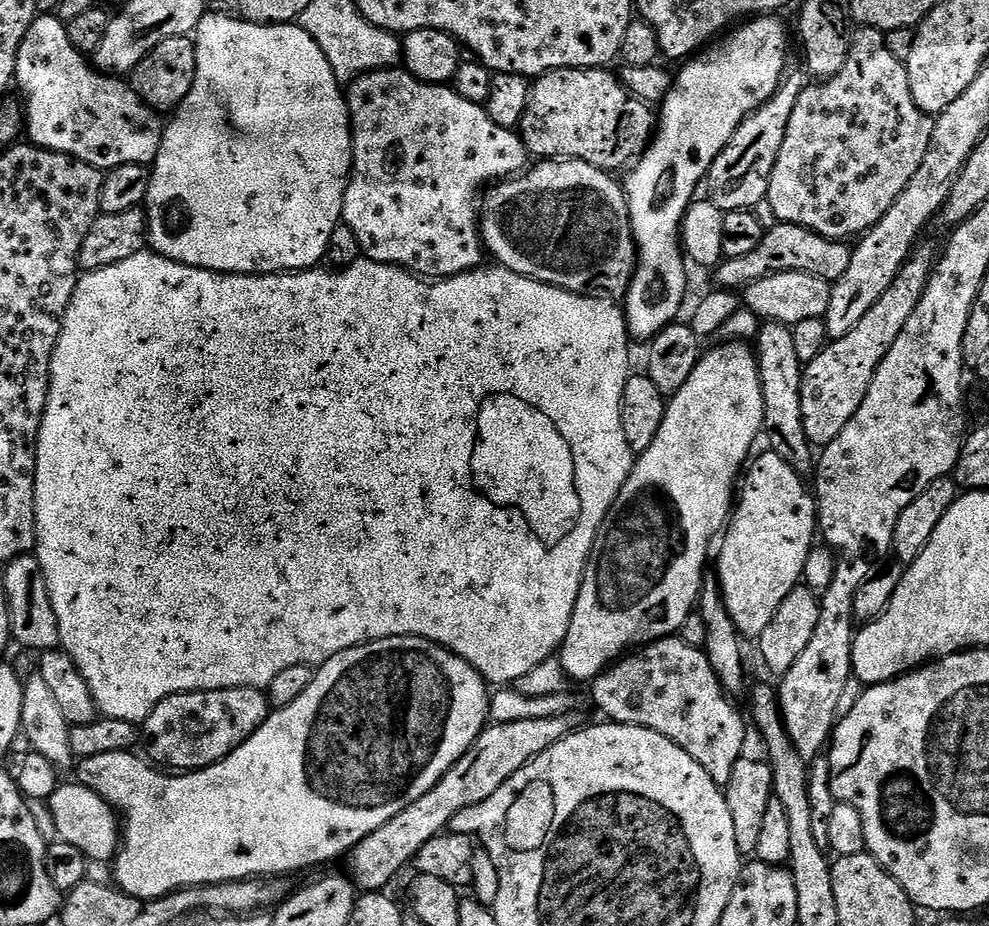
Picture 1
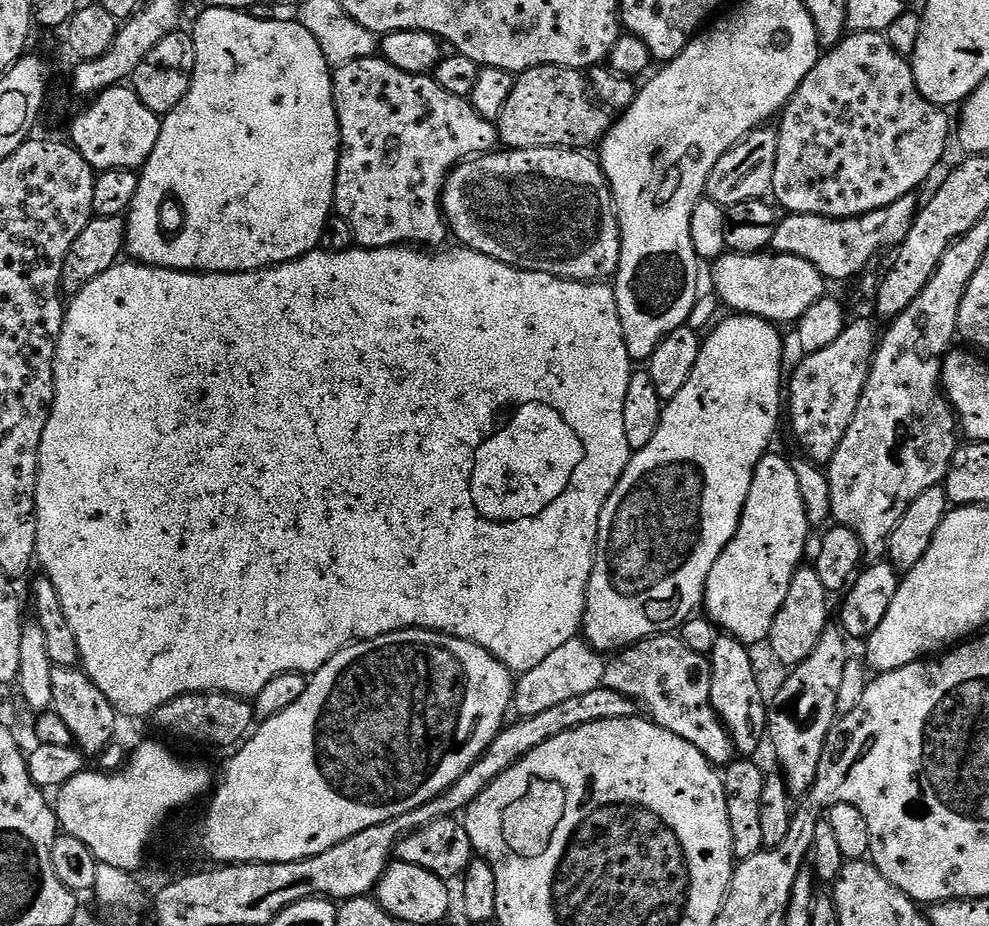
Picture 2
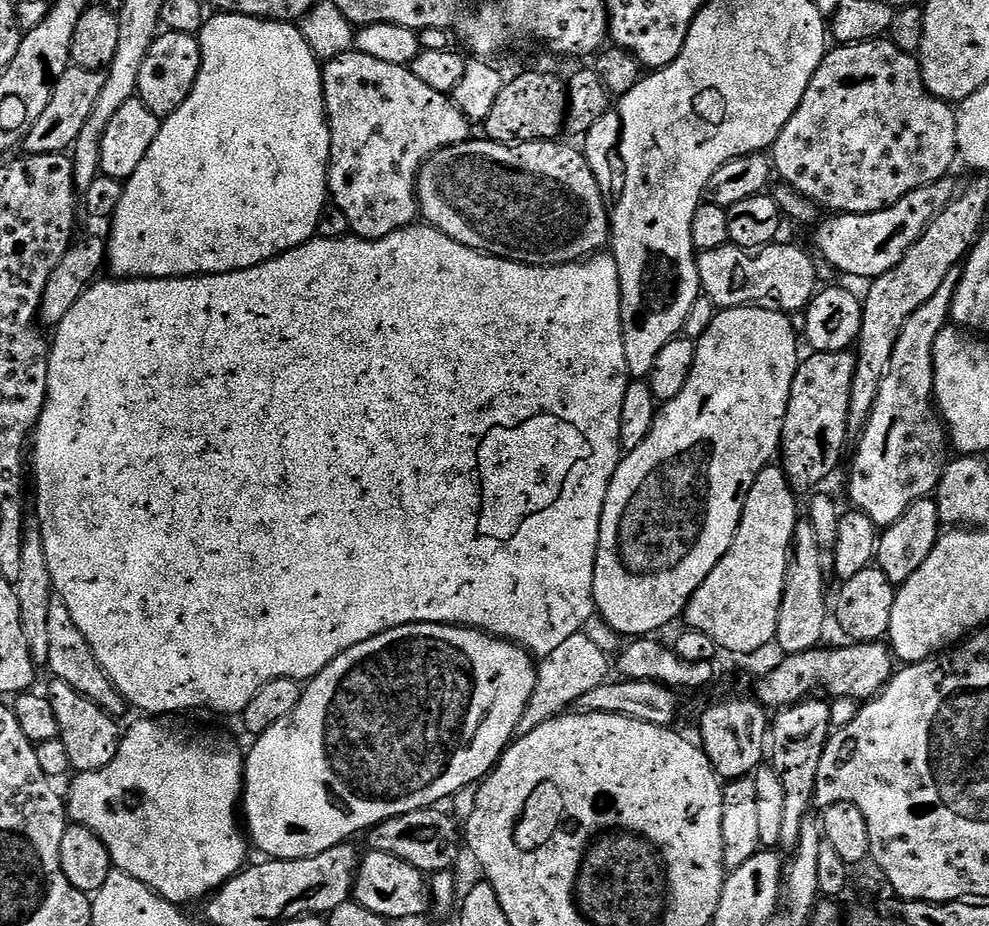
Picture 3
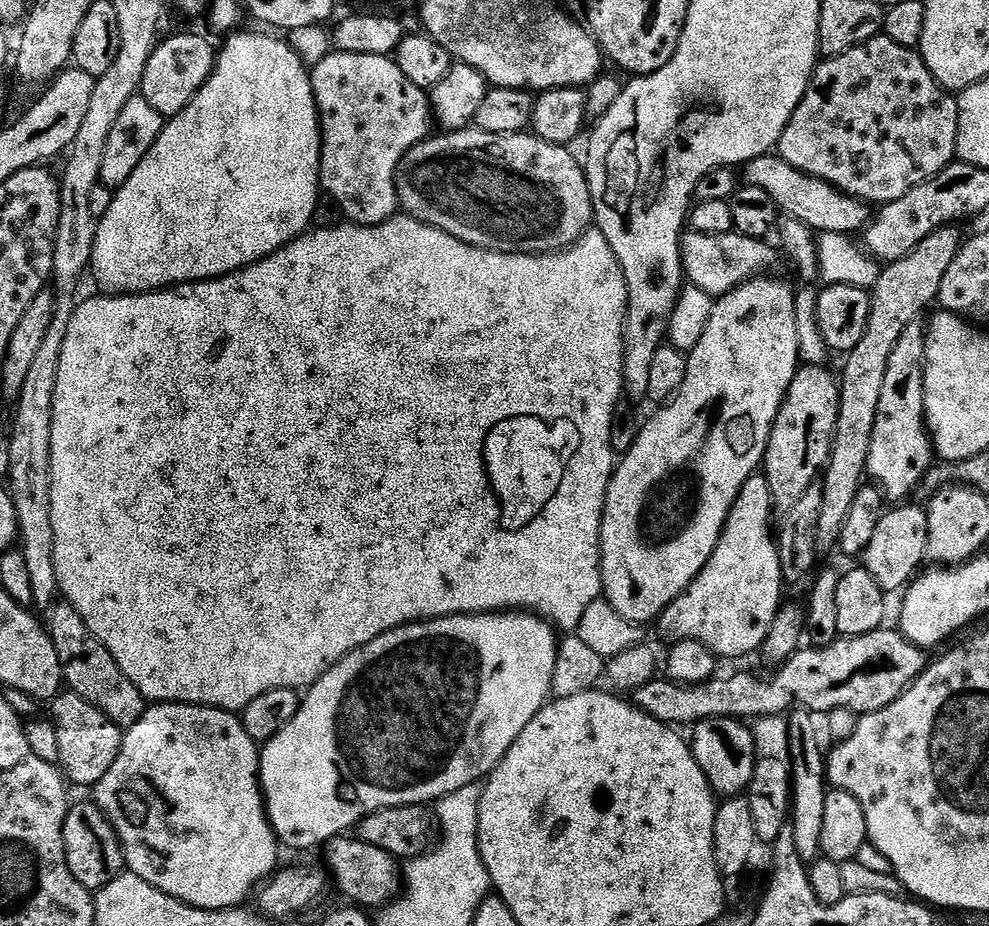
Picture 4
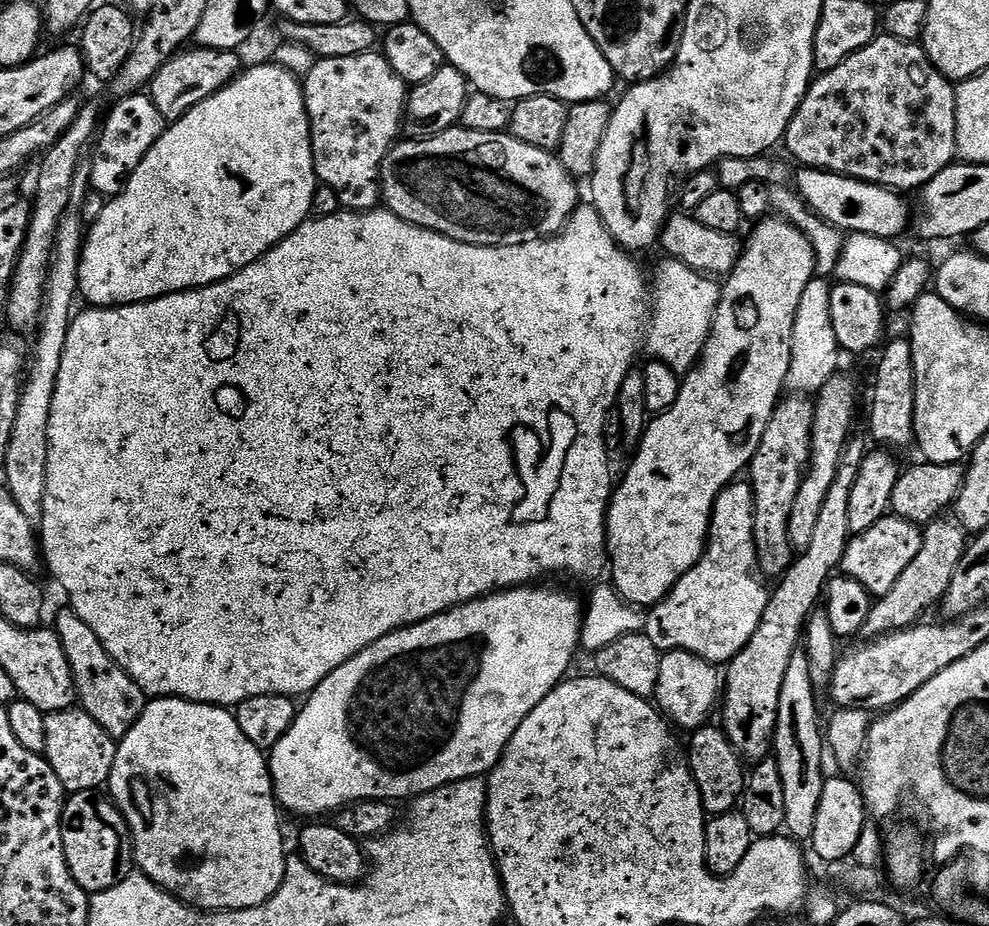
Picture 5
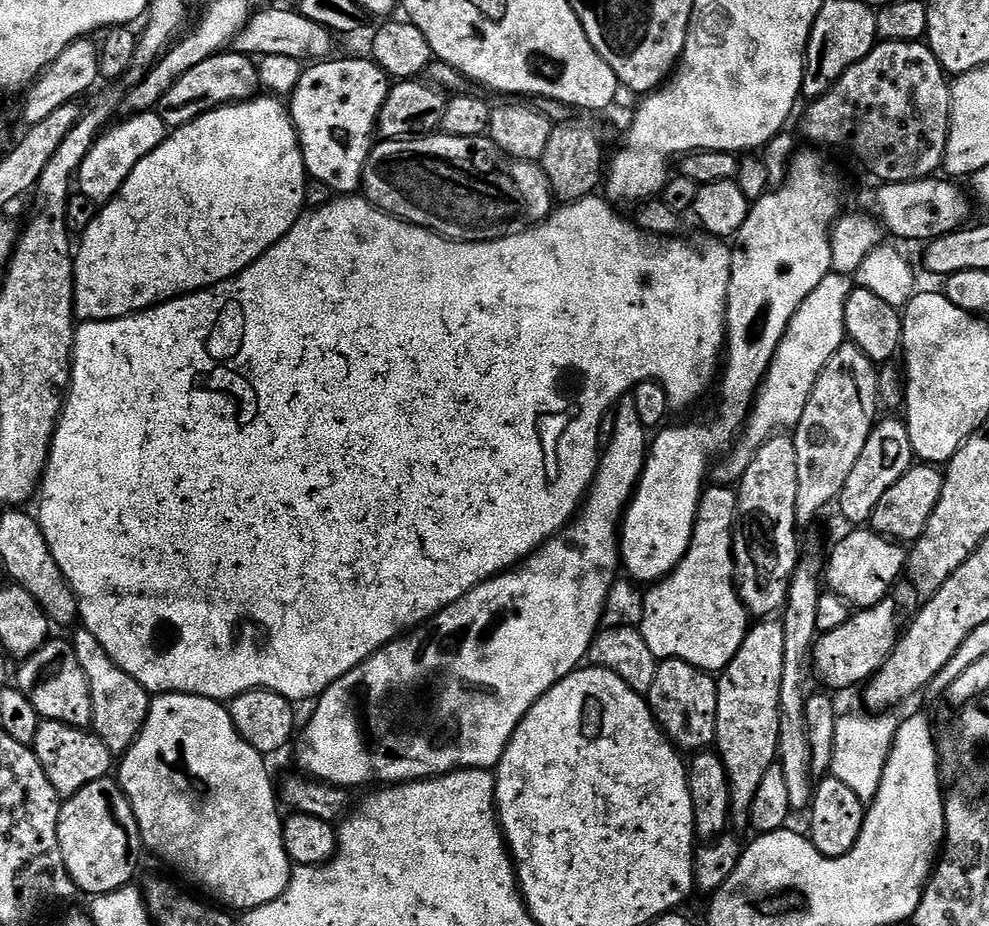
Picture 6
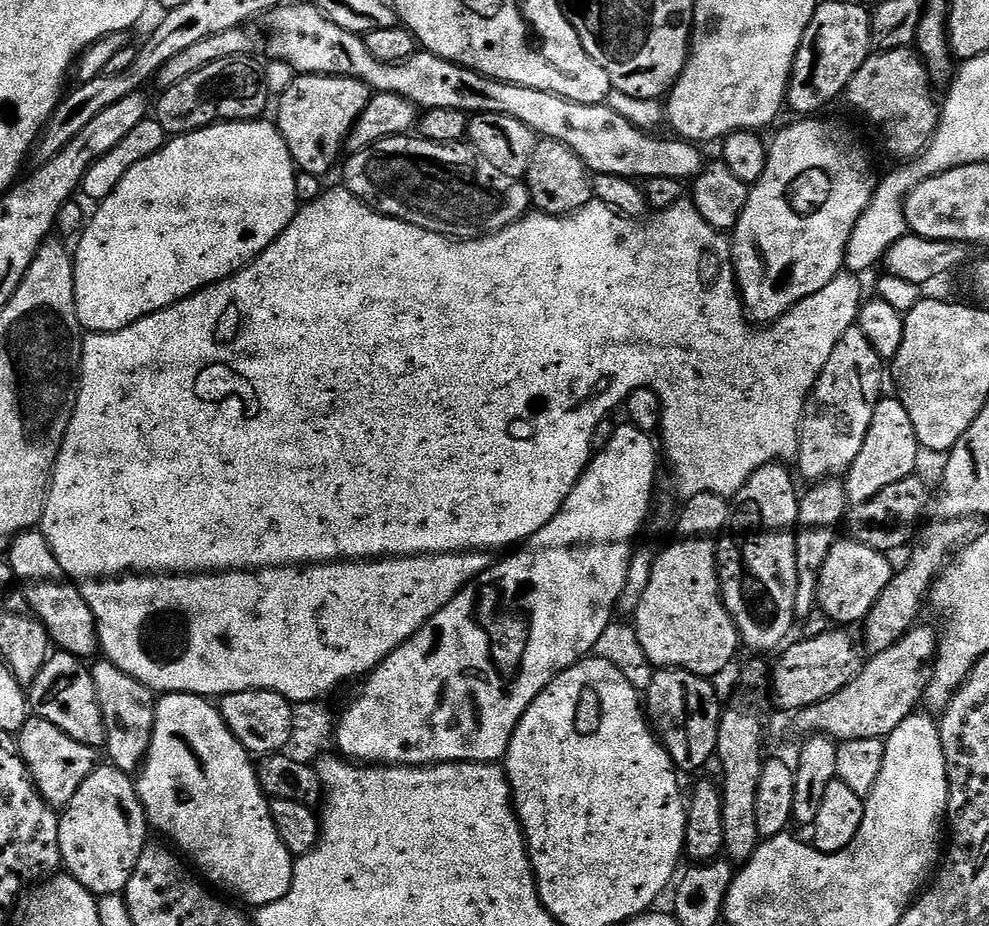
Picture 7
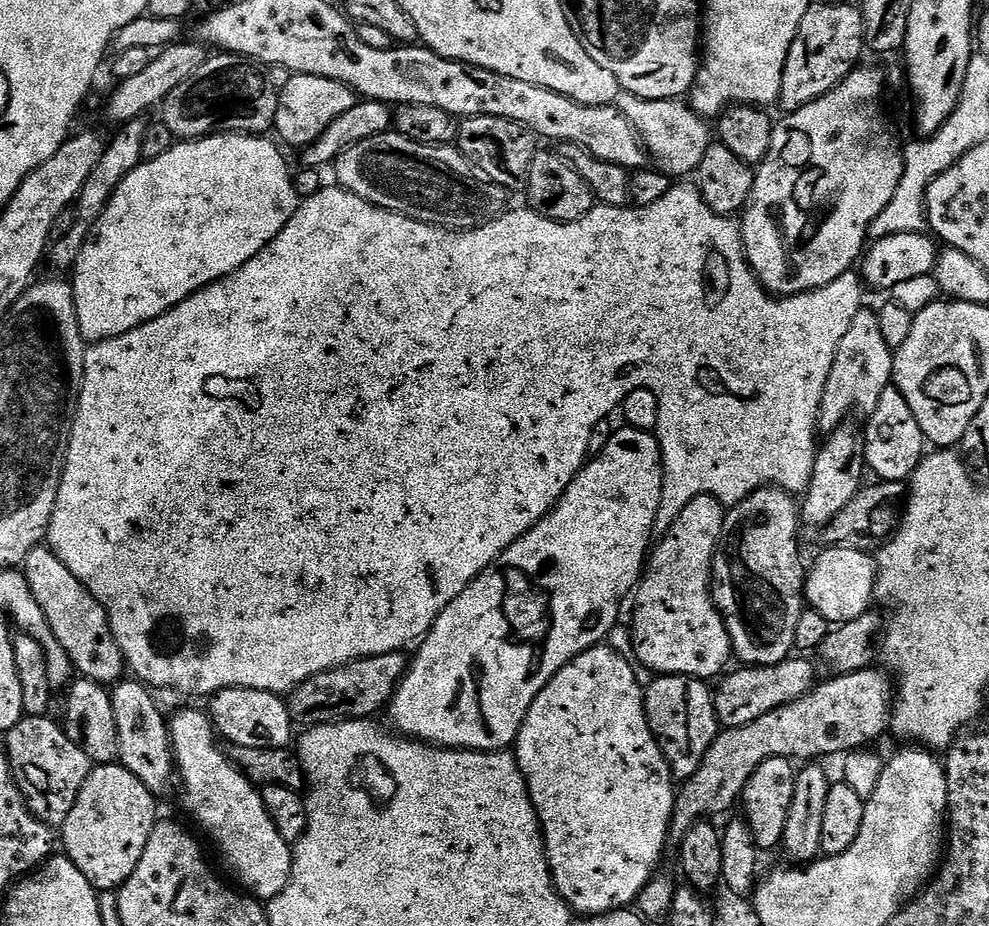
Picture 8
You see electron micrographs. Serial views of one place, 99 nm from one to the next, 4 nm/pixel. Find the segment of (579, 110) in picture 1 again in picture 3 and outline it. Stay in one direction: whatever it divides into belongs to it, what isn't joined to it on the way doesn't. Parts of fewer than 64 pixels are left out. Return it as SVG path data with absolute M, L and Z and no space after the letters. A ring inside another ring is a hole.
M524 72L507 81L490 109L490 114L482 125L483 135L499 144L525 144L535 140L556 140L559 132L566 128L568 114L568 89L563 79L559 80L552 72Z

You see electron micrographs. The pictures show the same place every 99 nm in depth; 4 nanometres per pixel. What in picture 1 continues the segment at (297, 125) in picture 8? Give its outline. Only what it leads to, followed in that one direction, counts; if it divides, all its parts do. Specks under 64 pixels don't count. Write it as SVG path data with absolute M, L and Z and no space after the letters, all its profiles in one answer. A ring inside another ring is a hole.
M400 66L384 68L380 72L367 72L364 76L359 76L357 80L347 85L346 99L348 113L352 119L352 176L348 180L344 195L342 223L350 226L350 230L354 230L361 253L374 262L393 264L395 268L405 268L407 272L414 272L421 278L456 276L470 268L481 267L486 260L486 249L484 241L480 239L478 197L485 186L509 179L529 167L530 153L524 147L524 142L519 135L513 129L498 126L498 122L490 118L485 105L466 102L466 98L462 98L462 94L458 94L451 86L422 82Z

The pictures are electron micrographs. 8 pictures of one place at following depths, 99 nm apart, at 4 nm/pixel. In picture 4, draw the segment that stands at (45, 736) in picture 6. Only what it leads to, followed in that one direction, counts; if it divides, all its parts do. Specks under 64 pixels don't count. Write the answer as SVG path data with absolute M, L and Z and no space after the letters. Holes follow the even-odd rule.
M64 690L50 701L52 713L50 719L52 729L56 732L56 759L58 767L66 777L67 783L81 784L91 789L102 778L106 778L106 770L114 766L114 758L118 758L118 750L124 741L124 732L102 710L90 706L86 698Z

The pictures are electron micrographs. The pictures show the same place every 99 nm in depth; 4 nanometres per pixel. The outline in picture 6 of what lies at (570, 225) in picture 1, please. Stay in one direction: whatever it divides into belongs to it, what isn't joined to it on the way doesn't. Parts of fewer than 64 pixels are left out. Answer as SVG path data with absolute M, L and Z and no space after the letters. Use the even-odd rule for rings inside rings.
M433 134L414 140L380 140L366 158L362 192L368 203L379 208L382 212L387 212L389 216L404 220L407 224L416 224L420 228L427 228L430 232L437 232L438 235L444 236L448 240L458 240L465 244L487 244L490 240L501 240L507 236L524 232L527 228L534 228L536 225L544 223L554 211L552 187L539 163L530 160L512 160L509 163L500 149L496 147L495 142L488 139L487 135L475 136L474 138L454 138L443 134Z

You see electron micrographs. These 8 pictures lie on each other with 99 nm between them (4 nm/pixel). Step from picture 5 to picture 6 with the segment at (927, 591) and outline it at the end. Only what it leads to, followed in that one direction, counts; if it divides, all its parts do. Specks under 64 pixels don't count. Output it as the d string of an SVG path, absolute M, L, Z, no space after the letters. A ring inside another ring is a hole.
M889 598L875 604L872 608L853 611L852 617L838 630L819 633L814 645L814 672L820 675L825 689L852 688L855 684L863 685L872 679L881 666L890 658L897 640L902 635L900 608Z

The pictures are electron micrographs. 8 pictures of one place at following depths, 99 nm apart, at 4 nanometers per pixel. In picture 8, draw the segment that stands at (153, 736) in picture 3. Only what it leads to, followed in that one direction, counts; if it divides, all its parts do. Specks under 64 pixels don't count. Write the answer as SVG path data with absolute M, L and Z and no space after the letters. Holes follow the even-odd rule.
M188 708L171 717L170 735L178 780L184 783L184 808L192 815L193 822L216 843L225 866L237 880L235 883L261 902L282 894L292 877L292 848L282 834L278 834L259 791L216 745L218 733L211 720L203 711Z

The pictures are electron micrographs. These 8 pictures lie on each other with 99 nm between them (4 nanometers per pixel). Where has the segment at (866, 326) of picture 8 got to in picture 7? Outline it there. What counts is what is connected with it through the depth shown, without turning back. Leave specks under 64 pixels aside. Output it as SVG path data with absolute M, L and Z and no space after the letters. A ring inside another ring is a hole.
M853 326L838 338L834 354L822 366L822 374L808 395L804 407L804 419L800 421L800 445L796 451L795 467L800 467L808 482L840 478L851 468L862 442L866 442L866 430L870 430L870 418L874 418L874 406L882 398L880 387L886 380L886 364L870 346L866 334L859 326Z

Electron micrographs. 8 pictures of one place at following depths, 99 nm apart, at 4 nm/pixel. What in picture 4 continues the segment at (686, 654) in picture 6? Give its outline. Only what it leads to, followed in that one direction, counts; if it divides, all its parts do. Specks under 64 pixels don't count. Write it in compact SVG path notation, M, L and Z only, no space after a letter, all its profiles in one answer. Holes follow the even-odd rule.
M762 474L751 476L742 486L730 514L726 518L726 526L718 538L718 546L714 554L710 554L710 562L694 578L694 582L677 600L670 602L661 614L658 627L660 636L667 642L677 644L683 640L702 642L717 657L748 656L752 651L763 649L764 639L770 634L770 626L774 626L774 618L780 613L782 599L780 595L786 591L782 566L778 558L778 544L774 532L768 527L772 524L774 501L772 491Z

